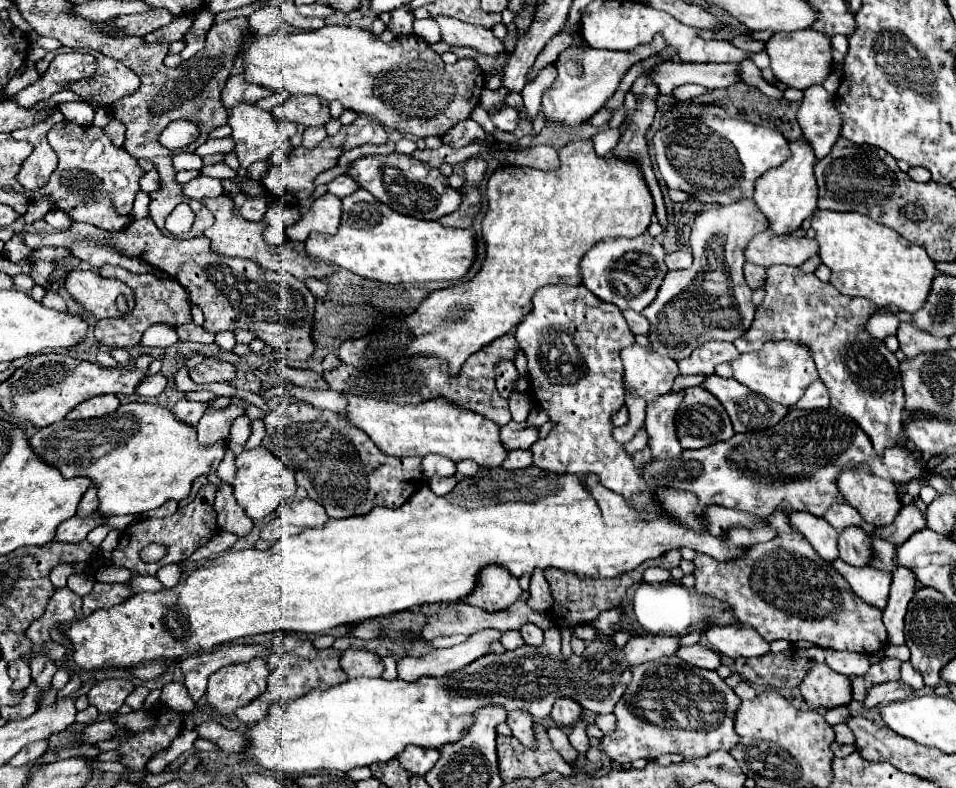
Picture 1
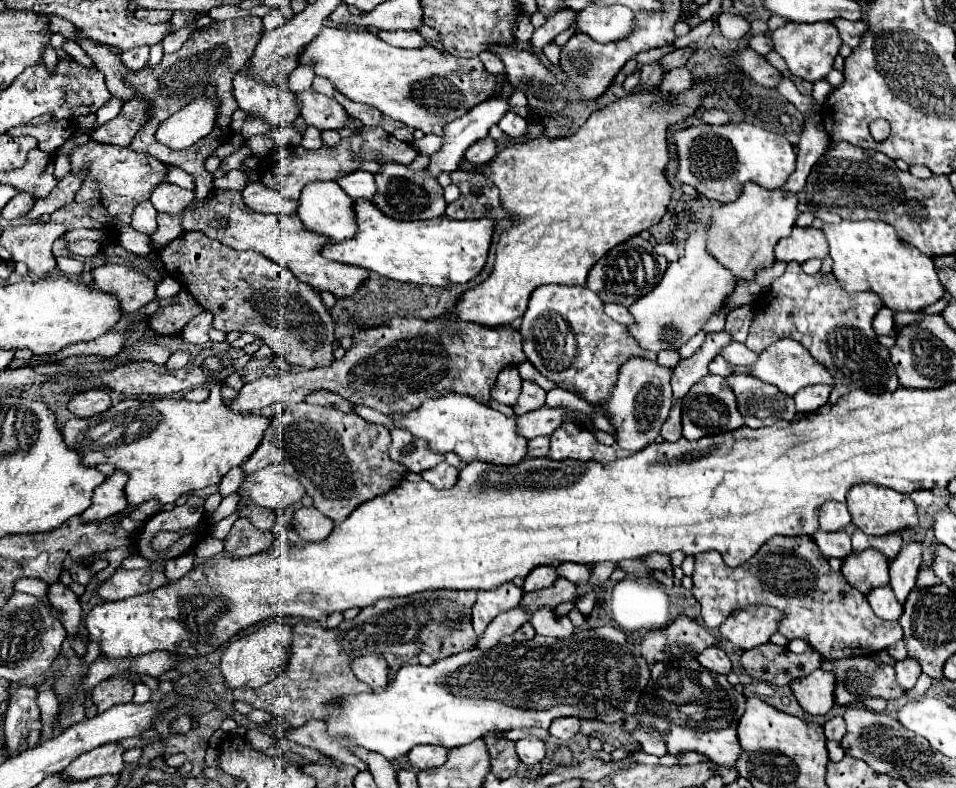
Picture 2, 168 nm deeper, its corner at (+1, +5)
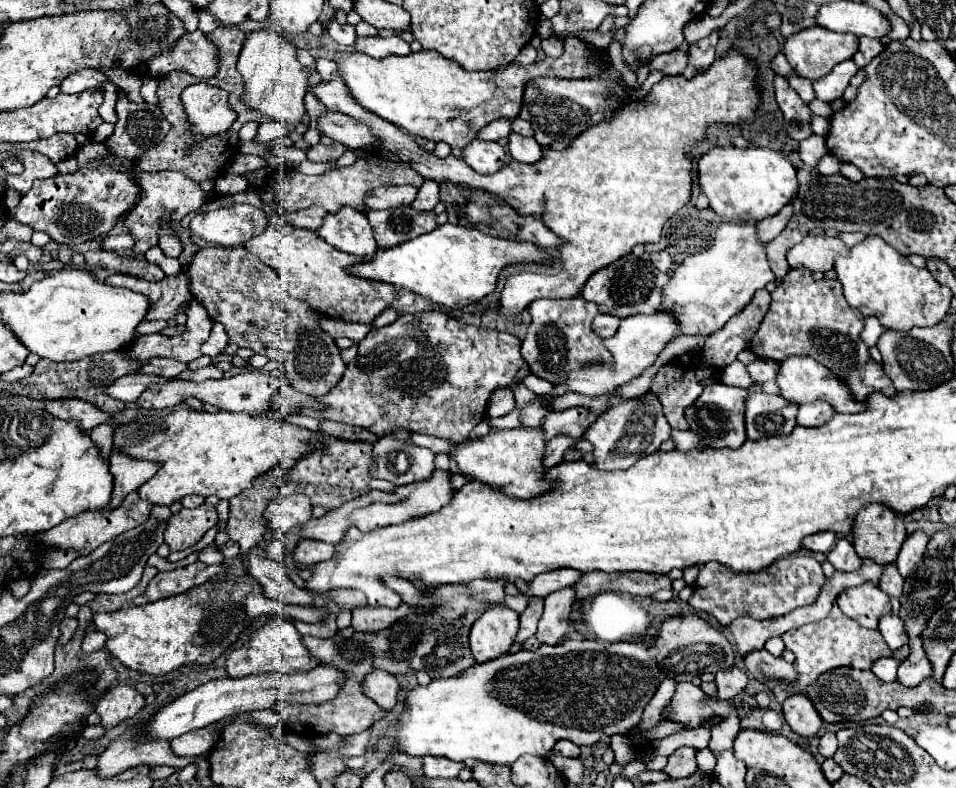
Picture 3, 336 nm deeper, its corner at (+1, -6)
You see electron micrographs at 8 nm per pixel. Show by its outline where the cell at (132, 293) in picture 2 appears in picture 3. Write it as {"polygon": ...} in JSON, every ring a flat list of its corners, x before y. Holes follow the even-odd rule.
{"polygon":[[183,271,175,277,163,277,157,283,139,281,137,277,123,277,121,273,115,273,107,277,105,283,147,295,151,301,151,309,145,317,147,321,175,319,177,313,193,301,193,293,189,291,189,277]]}

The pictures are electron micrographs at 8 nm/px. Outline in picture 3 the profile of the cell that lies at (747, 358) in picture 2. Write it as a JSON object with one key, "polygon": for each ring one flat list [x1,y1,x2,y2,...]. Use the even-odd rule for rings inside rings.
{"polygon":[[757,359,755,363,747,365,747,371,751,371,751,377,757,383,765,383,769,379,775,379,779,373,779,363,777,361,767,361,767,359]]}

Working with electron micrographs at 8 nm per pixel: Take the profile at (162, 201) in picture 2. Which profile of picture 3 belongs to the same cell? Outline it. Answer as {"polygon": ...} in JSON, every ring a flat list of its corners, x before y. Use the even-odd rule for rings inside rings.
{"polygon":[[163,221,161,223,161,233,159,233,159,247,167,257,179,257,183,247,181,241,175,237,175,233,169,229,169,225]]}

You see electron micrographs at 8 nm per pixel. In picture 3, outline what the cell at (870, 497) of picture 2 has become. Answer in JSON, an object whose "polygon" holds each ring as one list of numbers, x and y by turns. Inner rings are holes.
{"polygon":[[879,503,861,509,855,519,853,547,861,559,871,559,879,565,895,563,905,537,903,517]]}

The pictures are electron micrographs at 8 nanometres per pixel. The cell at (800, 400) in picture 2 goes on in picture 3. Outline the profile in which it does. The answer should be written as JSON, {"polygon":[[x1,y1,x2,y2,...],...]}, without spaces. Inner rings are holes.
{"polygon":[[807,403,807,405,799,405,799,415,797,415,797,423,803,427,821,427,825,423,829,423,835,417,835,411,823,403]]}

